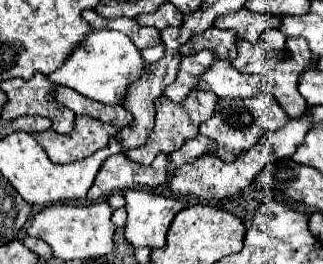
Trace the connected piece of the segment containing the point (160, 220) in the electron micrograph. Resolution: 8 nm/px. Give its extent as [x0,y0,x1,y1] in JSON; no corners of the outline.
[125,189,187,247]

